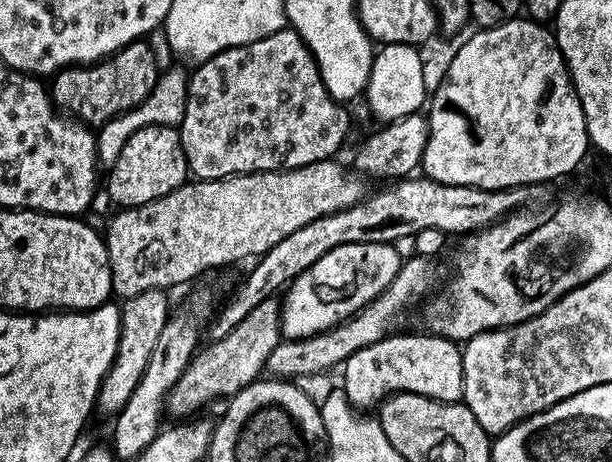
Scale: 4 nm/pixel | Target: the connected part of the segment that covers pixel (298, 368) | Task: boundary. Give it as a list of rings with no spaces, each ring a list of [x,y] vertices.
[[[411,255],[403,259],[402,265],[398,267],[396,278],[388,282],[385,290],[376,298],[372,298],[372,302],[368,302],[353,316],[347,316],[335,328],[329,328],[327,332],[318,332],[314,336],[305,336],[299,340],[285,338],[279,340],[276,350],[268,354],[265,371],[271,377],[290,382],[298,378],[294,376],[318,376],[321,372],[328,371],[329,368],[336,367],[337,369],[345,365],[347,358],[356,350],[364,350],[364,346],[372,346],[391,330],[397,329],[394,327],[397,326],[398,319],[421,296],[429,297],[435,291],[433,288],[438,284],[438,272],[434,269],[434,264],[433,259],[425,256]]]

